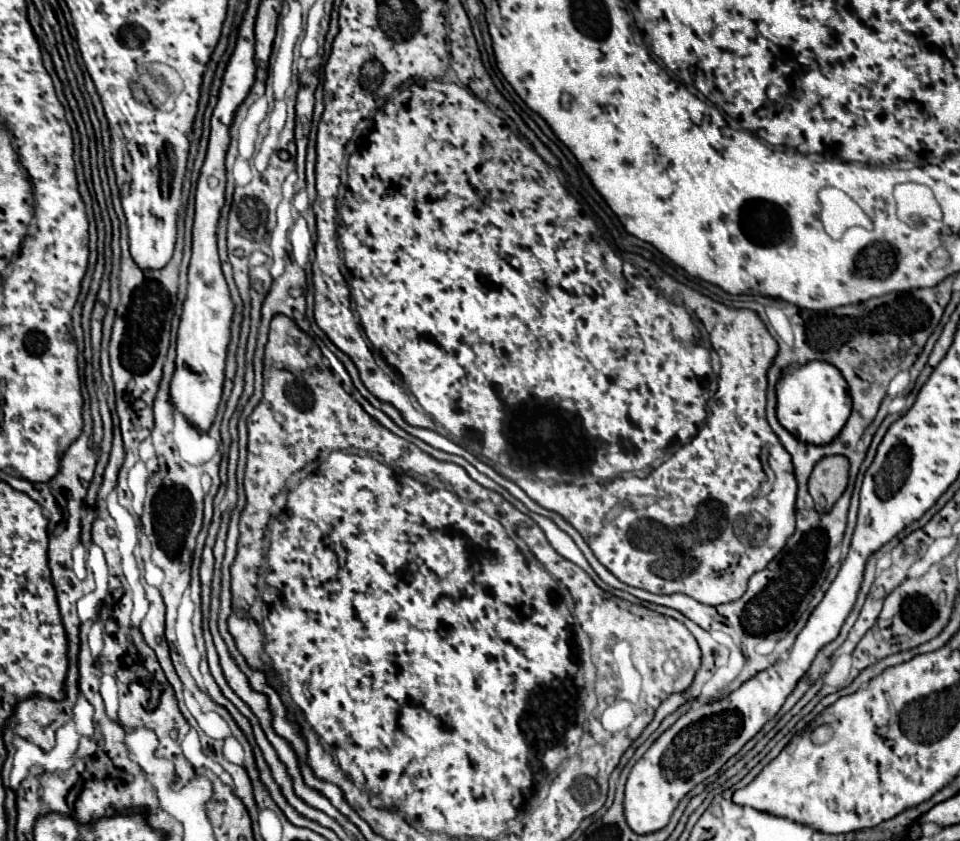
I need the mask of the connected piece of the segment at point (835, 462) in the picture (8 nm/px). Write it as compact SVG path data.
M827 456L815 464L809 476L809 494L817 512L827 512L835 506L847 488L847 472L849 462L841 456Z

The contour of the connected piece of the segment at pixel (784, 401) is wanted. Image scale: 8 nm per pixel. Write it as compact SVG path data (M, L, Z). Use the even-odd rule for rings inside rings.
M807 362L795 372L785 370L777 382L777 418L787 432L805 444L831 444L843 430L853 408L851 404L845 378L827 362Z

